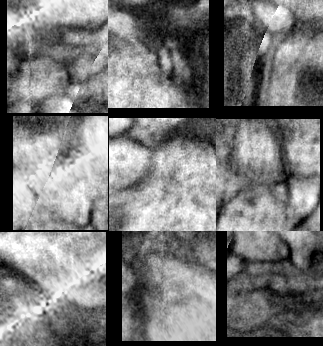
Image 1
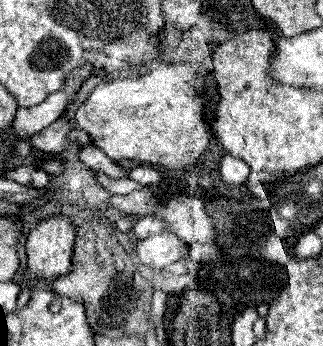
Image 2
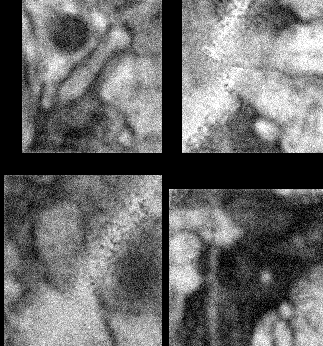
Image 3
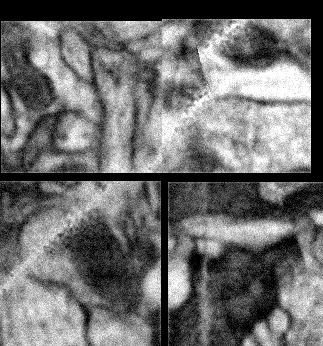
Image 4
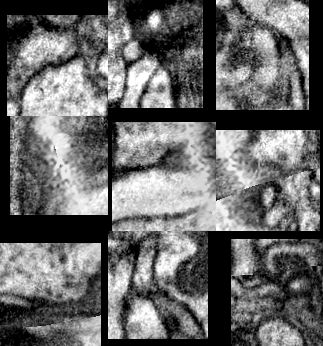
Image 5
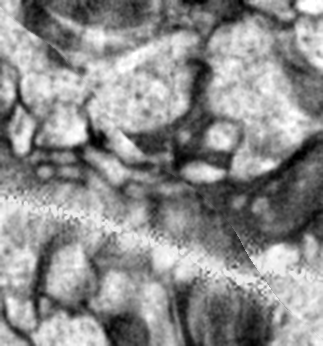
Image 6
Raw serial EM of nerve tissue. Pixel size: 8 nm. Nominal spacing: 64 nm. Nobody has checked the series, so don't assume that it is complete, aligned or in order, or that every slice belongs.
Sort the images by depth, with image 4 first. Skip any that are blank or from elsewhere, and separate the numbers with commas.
4, 5, 3, 2, 1, 6

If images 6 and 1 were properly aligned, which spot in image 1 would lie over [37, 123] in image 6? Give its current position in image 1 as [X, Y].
[285, 235]

